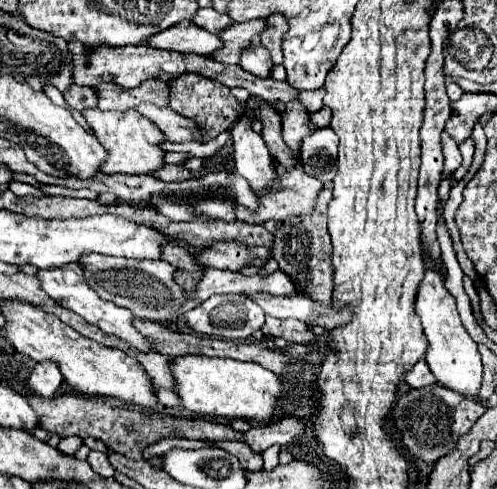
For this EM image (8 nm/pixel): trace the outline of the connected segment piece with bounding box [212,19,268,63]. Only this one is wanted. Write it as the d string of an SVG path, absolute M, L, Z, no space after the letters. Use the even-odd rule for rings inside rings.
M264 19L234 23L232 27L228 27L228 31L220 33L220 37L224 39L224 47L220 51L216 51L216 55L212 55L212 57L222 63L238 63L244 53L244 47L248 47L252 37L260 35L264 31L264 27L268 27Z

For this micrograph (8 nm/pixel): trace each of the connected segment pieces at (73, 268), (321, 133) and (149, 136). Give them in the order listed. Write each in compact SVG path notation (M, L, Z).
M68 263L64 267L56 267L56 269L48 269L48 271L38 271L38 277L42 281L42 289L52 297L56 299L58 303L62 303L64 307L72 309L74 313L78 313L82 319L86 319L88 323L100 327L102 331L106 331L108 335L116 335L120 339L124 339L126 343L130 343L132 347L136 347L140 353L150 353L150 351L156 351L154 349L154 343L144 337L132 323L134 315L124 309L124 307L118 307L116 303L112 301L106 301L102 297L96 295L96 291L92 291L92 287L88 287L86 283L86 277L84 277L84 271L82 267L78 267L76 263Z
M316 127L308 137L302 139L300 165L308 175L320 179L322 183L330 183L334 179L336 155L338 139L332 127Z
M82 111L84 119L88 125L94 129L98 141L108 149L108 159L102 163L102 173L106 175L152 175L160 167L164 167L164 155L166 151L162 149L162 143L166 141L166 135L144 115L138 111Z

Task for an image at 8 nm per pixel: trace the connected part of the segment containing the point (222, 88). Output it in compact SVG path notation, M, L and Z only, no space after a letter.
M184 73L180 77L176 77L176 83L172 83L172 95L170 95L170 109L174 109L176 113L194 119L204 131L208 139L214 139L218 133L228 131L232 127L232 123L236 123L236 119L242 117L244 113L244 101L238 101L232 93L230 87L208 79L204 75L198 73Z

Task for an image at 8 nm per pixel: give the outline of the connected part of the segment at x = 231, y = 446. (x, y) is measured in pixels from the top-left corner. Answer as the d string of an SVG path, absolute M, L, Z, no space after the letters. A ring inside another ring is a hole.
M220 441L218 443L220 449L236 455L242 463L242 467L246 467L246 471L260 471L262 465L264 465L264 459L262 459L262 453L254 453L250 449L250 445L246 443L240 443L240 441Z

